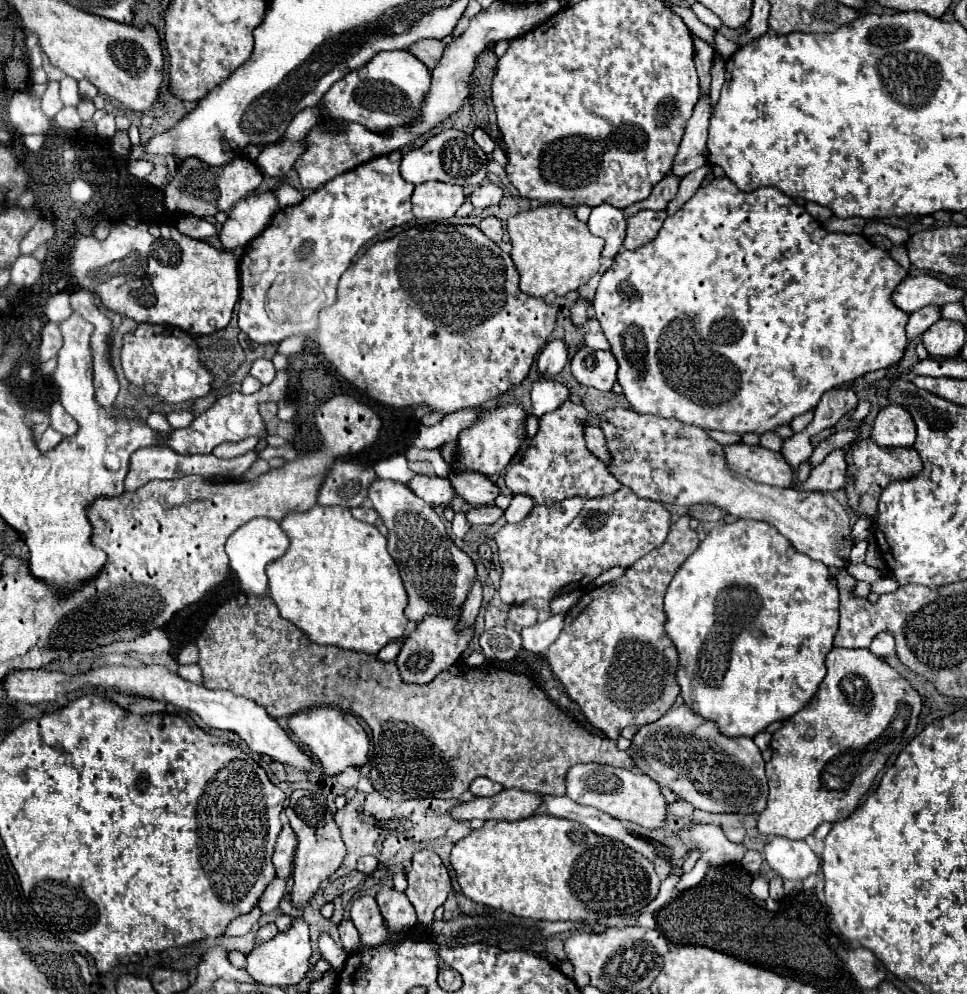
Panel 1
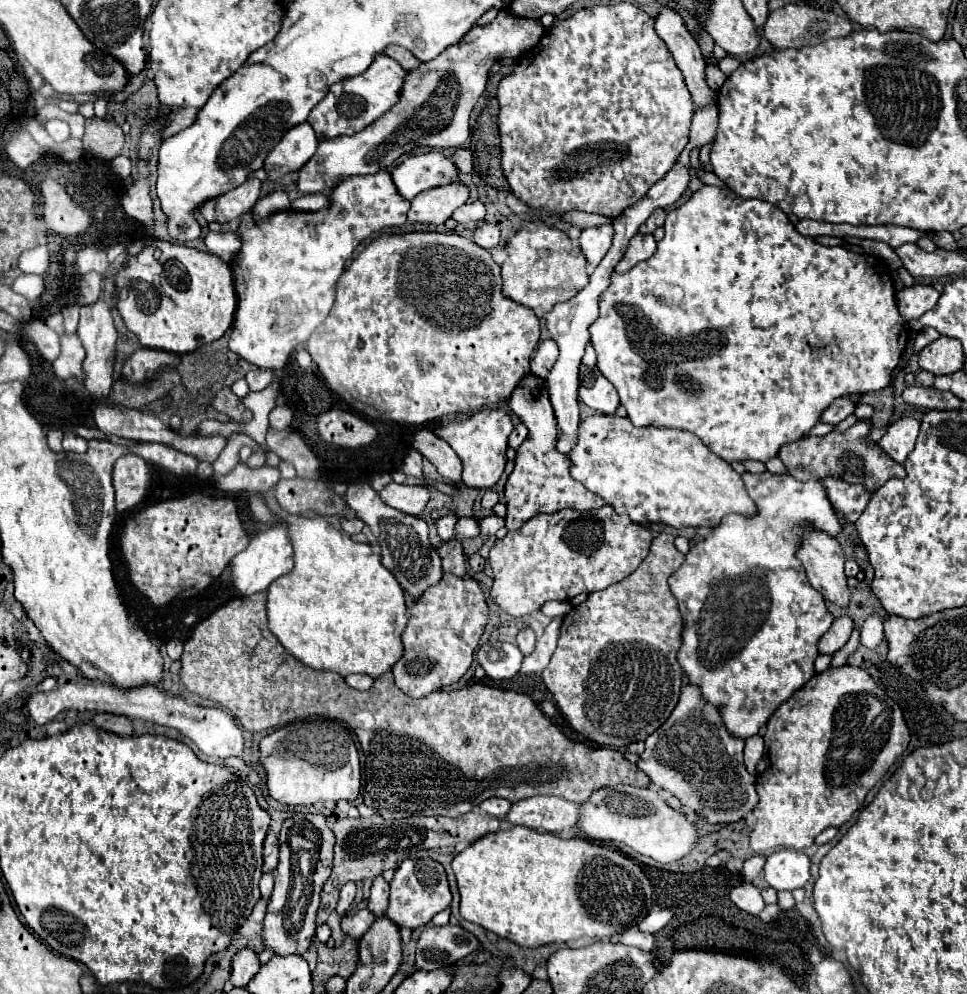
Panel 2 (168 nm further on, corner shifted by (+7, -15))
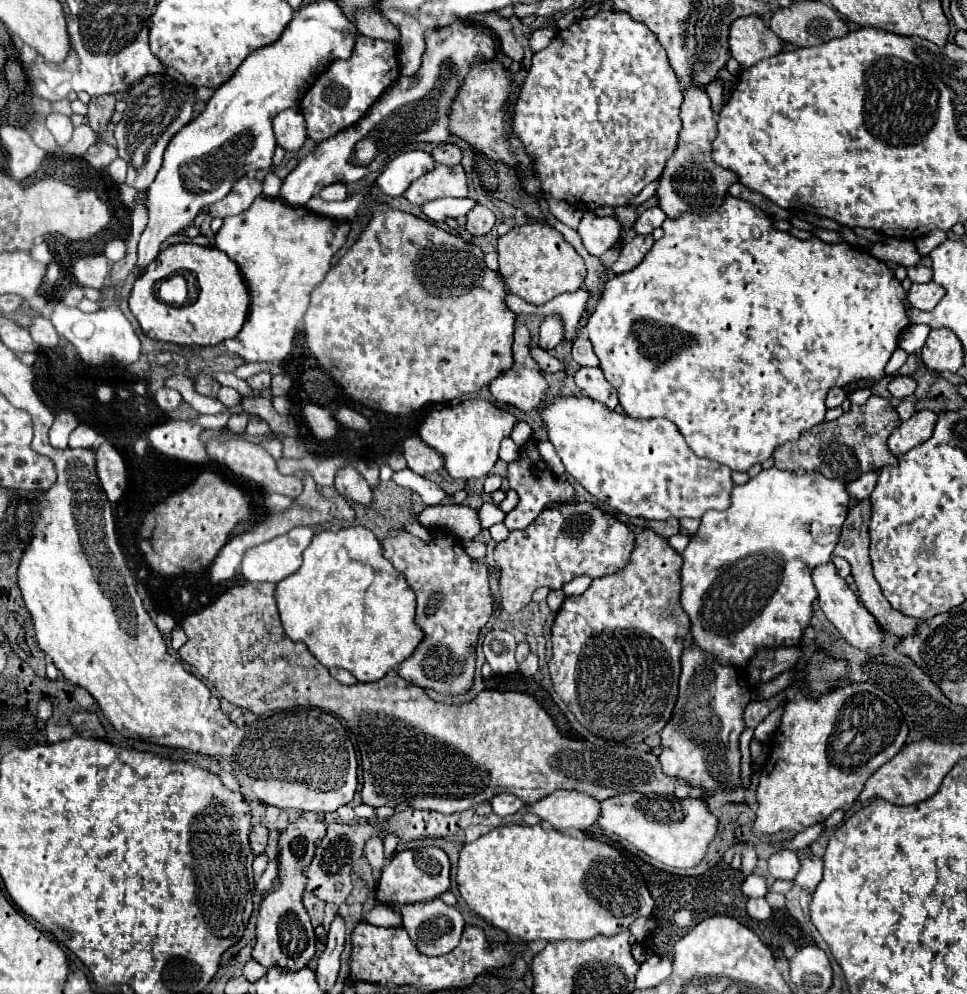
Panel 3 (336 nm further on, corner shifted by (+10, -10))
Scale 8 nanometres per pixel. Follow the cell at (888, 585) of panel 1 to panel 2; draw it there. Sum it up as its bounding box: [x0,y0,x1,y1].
[817,615,853,655]

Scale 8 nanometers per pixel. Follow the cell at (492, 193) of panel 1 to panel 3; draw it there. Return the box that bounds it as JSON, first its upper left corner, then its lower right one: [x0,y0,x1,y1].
[420,198,474,224]

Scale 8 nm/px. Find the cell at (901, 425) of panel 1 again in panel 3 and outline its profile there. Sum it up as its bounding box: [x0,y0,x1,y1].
[888,410,938,454]

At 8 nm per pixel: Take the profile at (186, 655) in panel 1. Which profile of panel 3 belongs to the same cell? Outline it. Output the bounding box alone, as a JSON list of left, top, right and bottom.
[156,614,176,634]

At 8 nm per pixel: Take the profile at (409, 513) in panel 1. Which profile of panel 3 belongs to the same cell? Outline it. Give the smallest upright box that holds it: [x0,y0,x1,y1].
[334,466,372,506]

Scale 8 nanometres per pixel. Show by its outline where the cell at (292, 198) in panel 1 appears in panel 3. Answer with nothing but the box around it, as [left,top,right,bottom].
[318,184,350,202]

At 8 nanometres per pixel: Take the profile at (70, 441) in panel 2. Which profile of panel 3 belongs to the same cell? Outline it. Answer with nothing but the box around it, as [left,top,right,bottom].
[70,424,98,448]

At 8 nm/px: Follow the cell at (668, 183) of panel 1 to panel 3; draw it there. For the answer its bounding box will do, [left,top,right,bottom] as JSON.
[634,206,666,234]

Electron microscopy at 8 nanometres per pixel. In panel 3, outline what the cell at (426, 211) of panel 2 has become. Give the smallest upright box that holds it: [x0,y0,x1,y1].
[404,164,468,206]

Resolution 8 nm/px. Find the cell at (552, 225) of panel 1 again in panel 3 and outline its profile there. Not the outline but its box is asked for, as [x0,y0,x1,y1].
[496,222,584,306]

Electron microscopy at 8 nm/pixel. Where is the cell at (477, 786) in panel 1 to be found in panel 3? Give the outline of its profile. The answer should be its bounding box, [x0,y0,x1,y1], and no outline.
[490,794,526,816]

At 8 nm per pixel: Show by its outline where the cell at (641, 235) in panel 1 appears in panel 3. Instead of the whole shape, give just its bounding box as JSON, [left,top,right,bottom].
[612,236,654,274]

